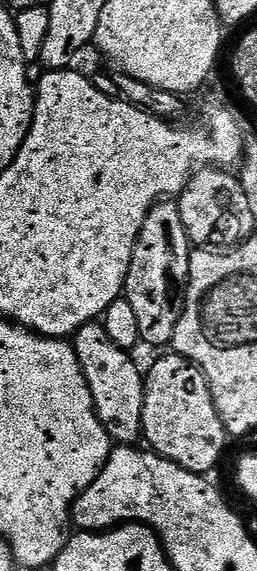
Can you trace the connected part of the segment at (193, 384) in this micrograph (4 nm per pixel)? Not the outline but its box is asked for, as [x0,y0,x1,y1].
[142,353,226,476]

